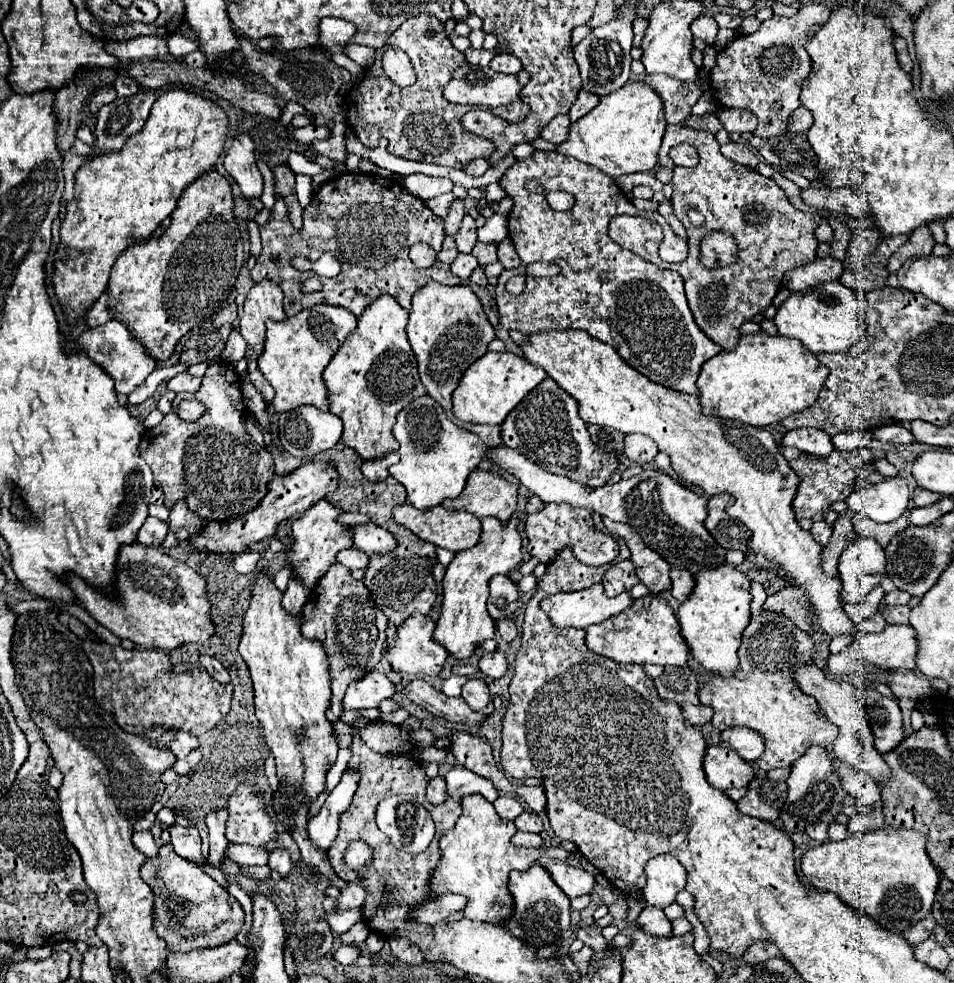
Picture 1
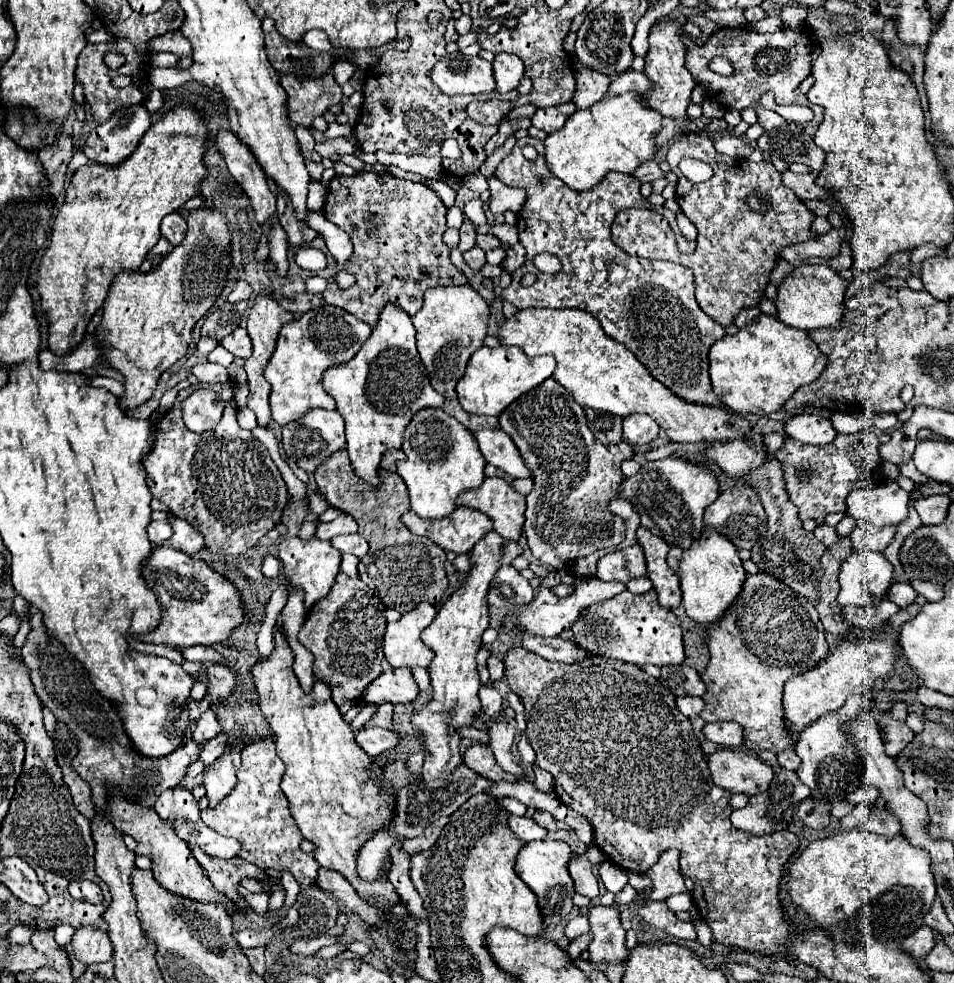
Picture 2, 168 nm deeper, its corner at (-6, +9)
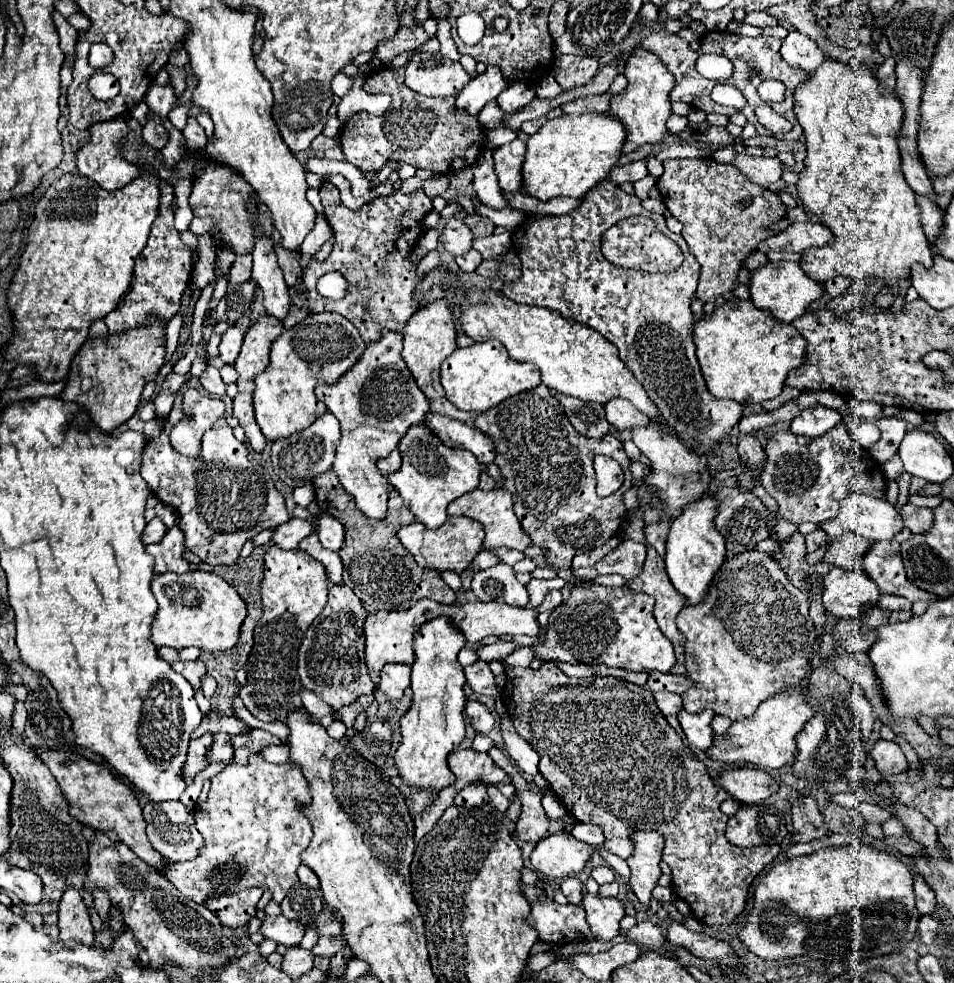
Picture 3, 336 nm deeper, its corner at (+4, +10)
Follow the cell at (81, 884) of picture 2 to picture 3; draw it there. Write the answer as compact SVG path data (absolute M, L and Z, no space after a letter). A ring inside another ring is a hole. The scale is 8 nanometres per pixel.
M68 887L60 899L58 927L62 943L78 941L86 947L94 947L94 929L90 925L88 905L76 887Z

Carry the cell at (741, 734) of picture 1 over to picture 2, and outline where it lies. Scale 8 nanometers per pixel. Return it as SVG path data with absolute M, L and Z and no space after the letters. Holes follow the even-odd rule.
M714 722L704 724L702 734L706 740L722 746L722 748L738 748L742 746L742 728L738 728L734 722Z

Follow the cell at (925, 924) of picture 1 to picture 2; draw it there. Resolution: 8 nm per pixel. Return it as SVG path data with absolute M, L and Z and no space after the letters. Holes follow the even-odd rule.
M928 926L918 928L914 934L910 934L904 942L902 942L902 950L906 954L910 954L912 958L916 958L918 962L922 962L926 958L926 954L934 948L934 932Z

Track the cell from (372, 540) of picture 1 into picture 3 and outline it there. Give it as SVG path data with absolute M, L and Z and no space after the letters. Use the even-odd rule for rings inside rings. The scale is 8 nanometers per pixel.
M292 517L290 521L286 521L286 523L282 523L282 525L276 527L272 541L274 541L276 545L280 545L282 549L296 549L298 543L300 543L304 537L312 535L312 533L316 533L316 529L312 527L310 521Z

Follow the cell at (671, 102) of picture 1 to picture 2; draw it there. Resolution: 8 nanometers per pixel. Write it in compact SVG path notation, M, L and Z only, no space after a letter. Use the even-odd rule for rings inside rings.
M626 70L620 76L616 76L608 88L610 96L616 94L624 94L624 92L638 92L644 94L650 90L650 86L654 86L644 72L634 72L634 70Z

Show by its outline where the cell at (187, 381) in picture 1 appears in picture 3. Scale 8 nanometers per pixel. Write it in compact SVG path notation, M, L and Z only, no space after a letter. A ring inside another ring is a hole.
M208 365L204 369L204 373L200 375L200 383L208 393L212 393L216 397L224 397L226 395L226 385L220 379L220 373L218 373L218 369L214 365Z

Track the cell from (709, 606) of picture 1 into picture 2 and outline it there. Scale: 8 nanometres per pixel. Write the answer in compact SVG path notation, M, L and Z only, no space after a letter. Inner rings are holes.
M704 528L702 538L698 538L694 548L690 546L690 550L682 552L678 576L684 610L692 620L708 626L712 622L718 622L726 608L734 602L734 598L742 590L742 578L746 578L746 570L742 568L736 546L714 528Z

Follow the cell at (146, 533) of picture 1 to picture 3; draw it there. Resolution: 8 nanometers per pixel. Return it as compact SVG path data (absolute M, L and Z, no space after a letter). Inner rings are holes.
M156 517L156 519L152 519L152 521L146 525L146 529L144 529L144 533L142 533L142 543L144 543L144 545L156 543L156 541L160 541L160 537L164 537L164 533L166 533L166 527L164 527L164 523Z

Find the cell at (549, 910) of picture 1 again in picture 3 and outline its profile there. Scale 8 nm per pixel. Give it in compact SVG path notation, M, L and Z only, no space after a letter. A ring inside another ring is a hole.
M568 831L540 839L530 855L532 869L538 873L538 883L524 885L522 893L530 903L536 903L550 883L558 883L564 875L576 875L584 869L592 855L592 847L574 839Z

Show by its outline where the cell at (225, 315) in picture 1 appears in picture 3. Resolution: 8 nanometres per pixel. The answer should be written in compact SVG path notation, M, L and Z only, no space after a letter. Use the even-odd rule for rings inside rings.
M238 255L232 269L230 269L230 275L228 275L228 281L230 283L246 283L250 279L250 267L252 267L252 257L250 255Z

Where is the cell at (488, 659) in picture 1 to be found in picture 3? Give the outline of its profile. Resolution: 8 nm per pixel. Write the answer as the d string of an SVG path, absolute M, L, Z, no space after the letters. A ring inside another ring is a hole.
M476 661L472 663L468 669L464 669L466 673L466 681L472 687L474 693L478 695L488 695L488 697L496 697L496 681L494 681L494 673L490 671L486 661Z

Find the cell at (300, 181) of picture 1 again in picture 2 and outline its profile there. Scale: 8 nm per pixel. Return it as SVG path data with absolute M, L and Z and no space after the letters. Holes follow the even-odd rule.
M308 212L308 226L314 228L324 238L330 254L334 258L338 258L340 264L344 264L346 258L350 258L352 242L344 230L340 230L336 224L326 220L320 212Z

